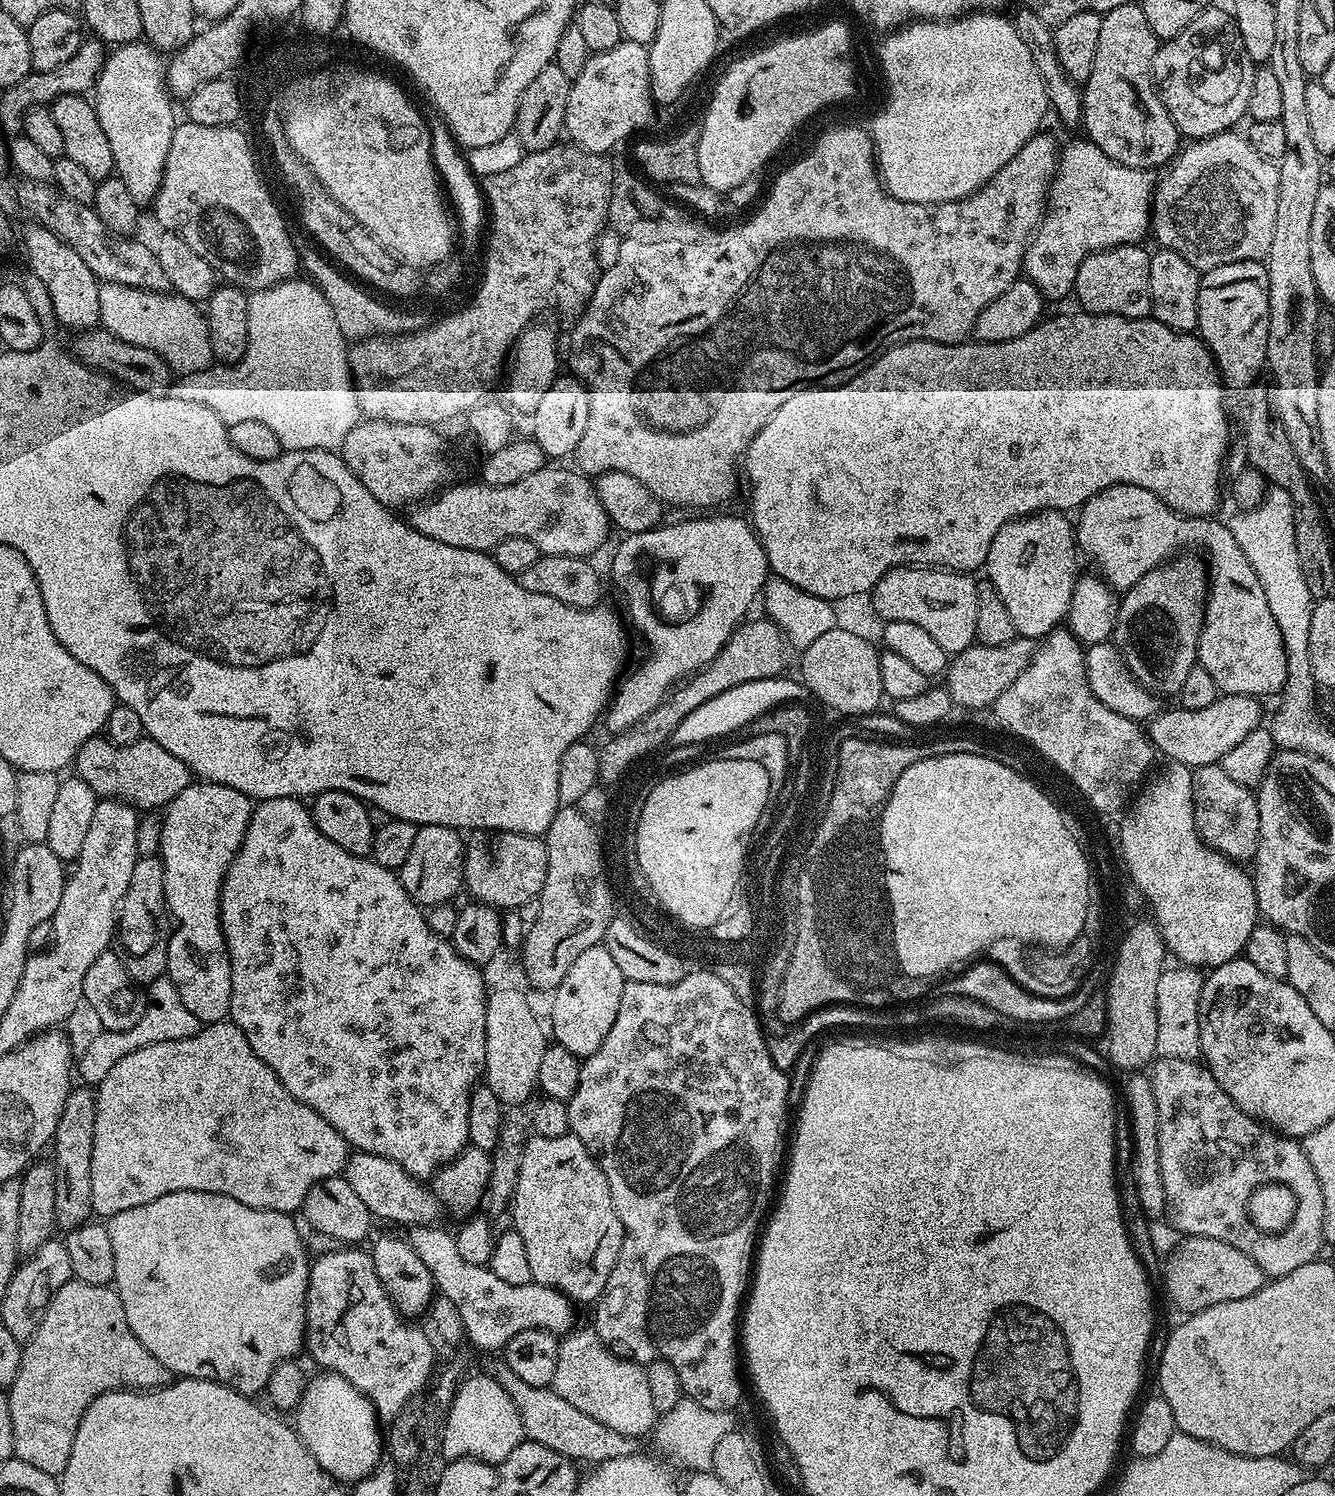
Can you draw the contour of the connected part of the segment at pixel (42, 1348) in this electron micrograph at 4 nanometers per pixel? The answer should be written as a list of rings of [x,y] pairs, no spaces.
[[[71,1279],[50,1298],[38,1330],[23,1345],[18,1366],[18,1378],[14,1378],[11,1388],[7,1389],[10,1402],[10,1422],[14,1426],[15,1459],[30,1462],[42,1470],[42,1474],[59,1477],[70,1462],[70,1450],[74,1446],[74,1434],[78,1434],[78,1422],[82,1414],[98,1398],[107,1392],[121,1390],[151,1390],[164,1388],[172,1383],[174,1374],[134,1338],[130,1322],[126,1322],[126,1310],[122,1310],[122,1298],[115,1287],[109,1285],[90,1285],[78,1279]]]

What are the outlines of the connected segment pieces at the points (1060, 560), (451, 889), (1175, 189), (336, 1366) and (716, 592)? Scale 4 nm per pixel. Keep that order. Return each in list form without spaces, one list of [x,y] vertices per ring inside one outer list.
[[[1047,508],[1024,516],[1021,520],[1012,520],[998,534],[994,534],[994,542],[990,542],[990,554],[986,558],[984,568],[988,576],[987,583],[992,584],[998,597],[1002,598],[1007,613],[1016,627],[1016,635],[1027,640],[1039,641],[1065,623],[1070,610],[1070,598],[1074,594],[1074,586],[1078,579],[1076,572],[1076,556],[1078,545],[1073,521],[1063,512]]]
[[[421,824],[414,834],[414,843],[406,862],[398,875],[406,894],[421,908],[427,910],[455,901],[464,888],[464,845],[465,837],[457,829],[437,824]]]
[[[1229,130],[1219,132],[1216,136],[1205,136],[1196,138],[1191,141],[1189,146],[1181,147],[1176,153],[1174,159],[1167,165],[1166,171],[1156,182],[1156,192],[1152,195],[1152,227],[1151,235],[1156,235],[1156,244],[1161,248],[1168,248],[1174,254],[1182,254],[1182,258],[1186,258],[1186,262],[1190,262],[1190,266],[1194,266],[1201,272],[1209,272],[1218,266],[1226,266],[1230,262],[1242,262],[1243,260],[1259,260],[1263,261],[1267,257],[1270,250],[1270,242],[1274,238],[1274,222],[1278,219],[1278,174],[1279,167],[1273,161],[1262,158],[1262,154],[1258,154],[1258,150],[1254,150],[1254,146],[1250,146],[1247,135],[1241,134],[1239,131]]]
[[[356,1246],[337,1249],[319,1253],[308,1269],[306,1352],[312,1355],[314,1363],[321,1364],[323,1371],[346,1378],[374,1406],[377,1417],[391,1422],[424,1387],[424,1391],[429,1387],[438,1352],[431,1348],[419,1323],[400,1315],[374,1270],[371,1255],[359,1252],[361,1249]]]
[[[696,514],[693,520],[680,520],[677,524],[664,522],[659,528],[627,533],[612,556],[612,580],[620,595],[619,607],[634,632],[636,627],[637,634],[644,639],[648,657],[617,683],[602,716],[602,724],[609,728],[609,733],[624,732],[634,722],[646,718],[674,686],[705,668],[724,649],[732,631],[749,615],[748,607],[755,600],[757,603],[764,591],[770,569],[756,529],[745,517],[743,520],[740,516],[712,515],[716,514]]]

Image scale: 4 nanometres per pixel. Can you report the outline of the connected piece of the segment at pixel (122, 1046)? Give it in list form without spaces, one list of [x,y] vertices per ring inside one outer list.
[[[166,974],[159,976],[146,988],[147,1004],[142,1018],[138,1019],[130,1030],[118,1030],[117,1032],[97,1031],[97,1036],[84,1048],[84,1053],[79,1053],[74,1064],[74,1072],[80,1076],[85,1085],[98,1086],[106,1074],[110,1074],[110,1066],[118,1062],[118,1058],[126,1058],[134,1050],[142,1046],[150,1046],[154,1042],[174,1042],[182,1038],[190,1038],[198,1034],[201,1030],[201,1022],[190,1014],[190,1010],[182,1002],[182,997],[178,994],[178,986]]]

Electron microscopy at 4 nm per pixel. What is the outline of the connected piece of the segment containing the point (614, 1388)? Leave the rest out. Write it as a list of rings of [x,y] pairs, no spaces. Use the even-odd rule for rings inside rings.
[[[573,1327],[560,1340],[558,1370],[554,1370],[554,1382],[550,1386],[566,1402],[570,1402],[582,1414],[590,1414],[602,1426],[618,1430],[618,1434],[643,1438],[651,1433],[658,1423],[654,1401],[650,1399],[650,1382],[646,1382],[646,1368],[616,1355],[598,1338],[595,1327]]]

